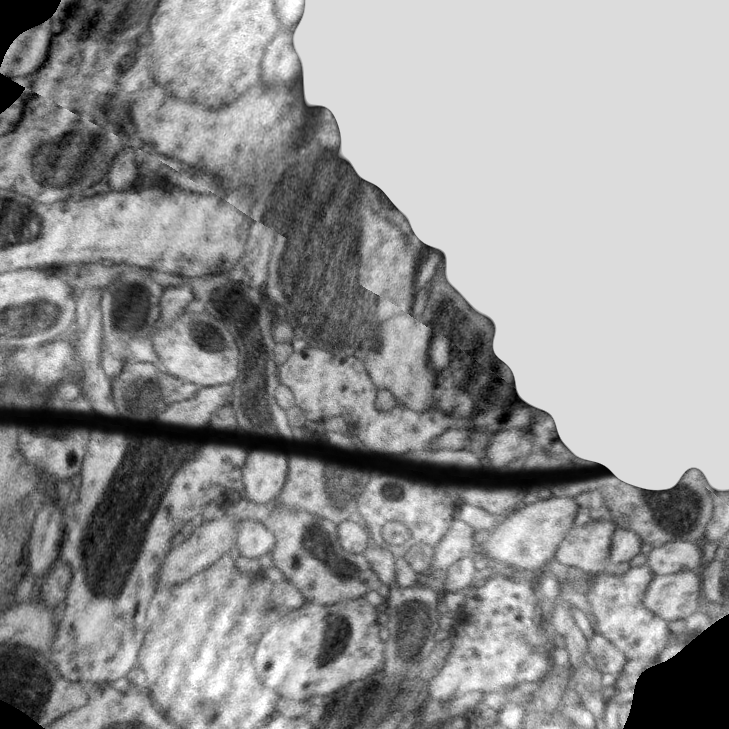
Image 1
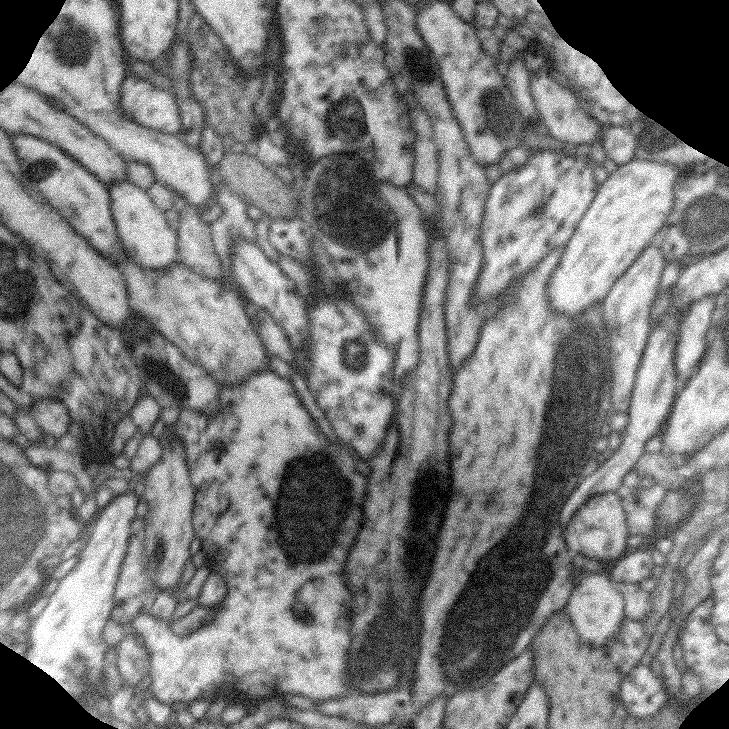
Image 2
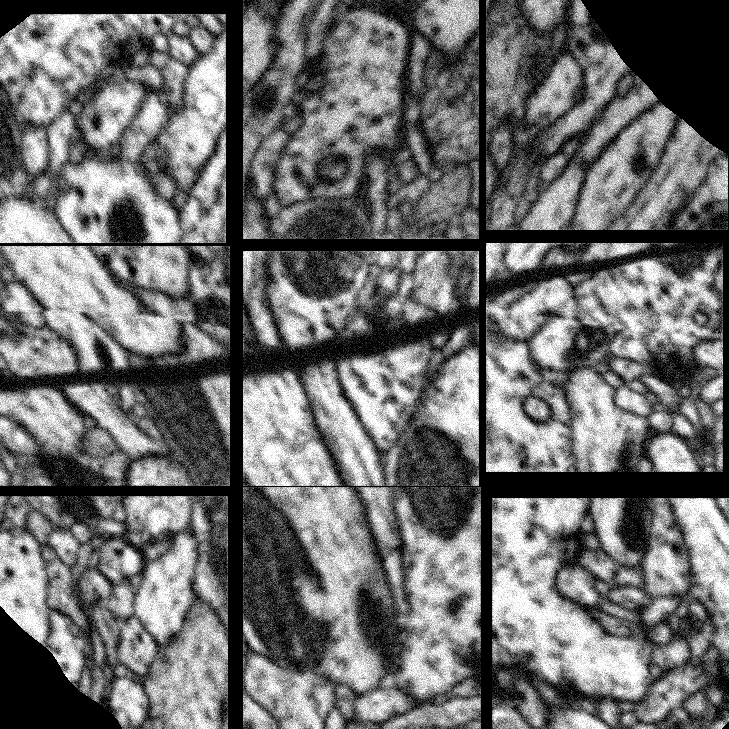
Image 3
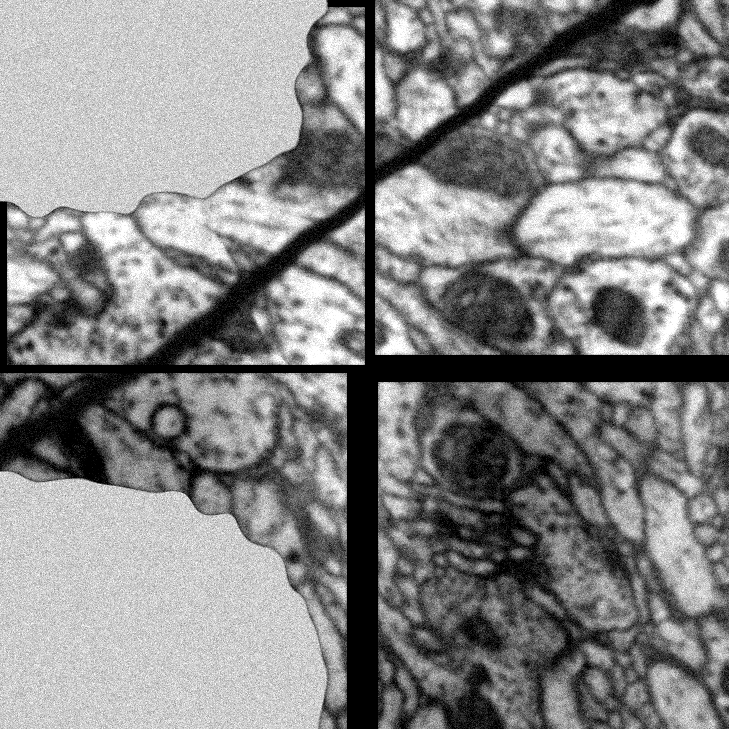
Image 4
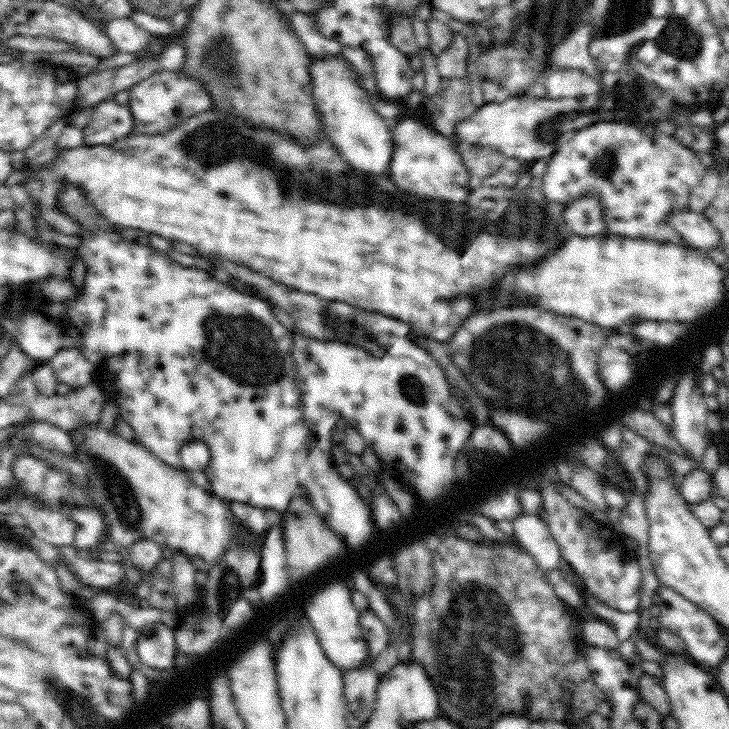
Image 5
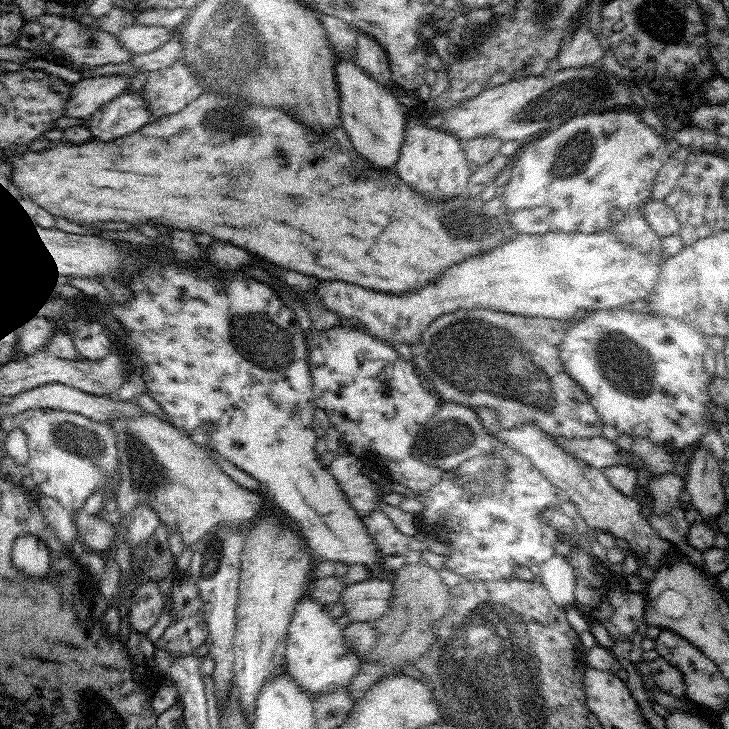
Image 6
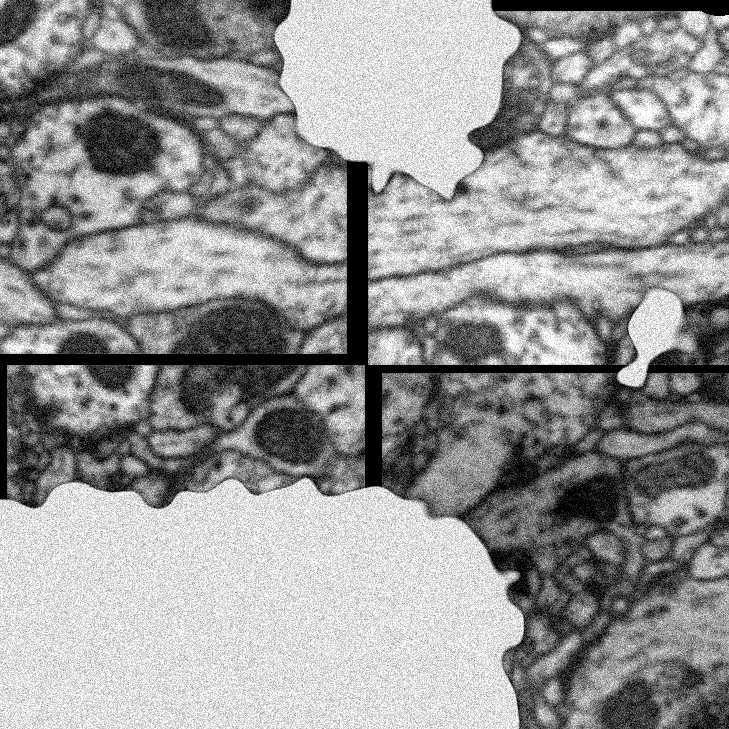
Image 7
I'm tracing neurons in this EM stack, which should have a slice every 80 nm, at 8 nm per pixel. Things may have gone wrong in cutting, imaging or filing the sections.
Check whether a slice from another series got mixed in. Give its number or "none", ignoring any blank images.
1

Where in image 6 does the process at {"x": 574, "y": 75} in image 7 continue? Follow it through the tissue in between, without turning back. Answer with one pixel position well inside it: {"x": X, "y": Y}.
{"x": 143, "y": 40}

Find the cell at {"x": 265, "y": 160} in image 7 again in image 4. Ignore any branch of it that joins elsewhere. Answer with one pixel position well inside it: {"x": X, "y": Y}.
{"x": 428, "y": 113}

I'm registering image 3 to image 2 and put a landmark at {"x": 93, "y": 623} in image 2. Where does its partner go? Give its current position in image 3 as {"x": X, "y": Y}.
{"x": 709, "y": 608}

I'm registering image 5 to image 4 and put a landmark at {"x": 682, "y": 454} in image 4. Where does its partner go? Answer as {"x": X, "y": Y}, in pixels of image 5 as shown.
{"x": 673, "y": 416}

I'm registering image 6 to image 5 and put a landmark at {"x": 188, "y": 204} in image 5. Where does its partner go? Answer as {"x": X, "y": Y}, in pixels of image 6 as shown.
{"x": 202, "y": 188}

